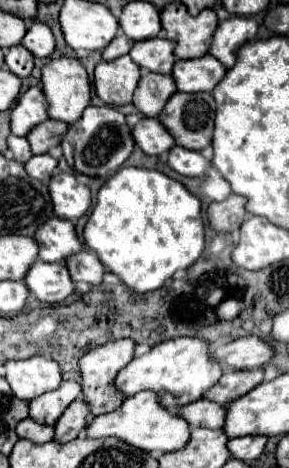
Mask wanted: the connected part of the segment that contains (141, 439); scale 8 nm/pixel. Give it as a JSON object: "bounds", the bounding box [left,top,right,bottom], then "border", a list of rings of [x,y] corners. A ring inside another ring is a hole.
{"bounds":[86,392,190,452],"border":[[[138,392],[134,396],[128,396],[118,410],[96,416],[92,424],[88,424],[86,434],[90,438],[116,436],[130,446],[146,452],[176,452],[190,442],[190,424],[176,410],[162,406],[162,400],[156,392]]]}

